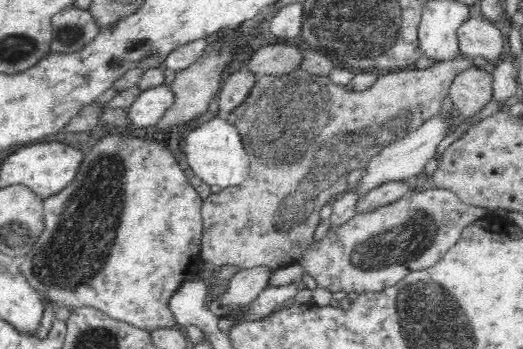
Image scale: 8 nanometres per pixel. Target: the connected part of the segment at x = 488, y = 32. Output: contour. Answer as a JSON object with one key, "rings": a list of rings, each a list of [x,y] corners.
{"rings":[[[464,19],[457,28],[456,40],[460,54],[471,60],[481,57],[491,65],[502,58],[507,49],[506,32],[488,19]]]}

